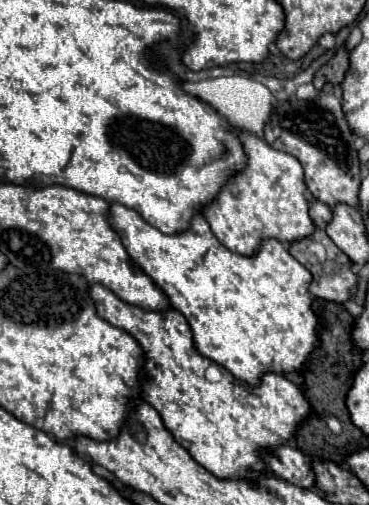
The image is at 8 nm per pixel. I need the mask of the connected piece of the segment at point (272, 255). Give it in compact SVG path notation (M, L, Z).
M119 203L109 205L107 219L111 229L121 237L123 247L137 263L137 267L145 275L149 275L155 285L167 295L171 307L183 313L193 331L195 349L203 357L223 365L237 379L259 383L259 377L265 371L273 371L279 375L297 371L307 361L309 353L317 347L317 317L311 309L311 297L307 293L311 273L295 257L291 257L283 243L279 243L277 239L263 239L257 255L247 257L231 253L225 245L221 245L201 213L195 213L191 219L191 227L177 235L161 233L159 229L143 221L139 213Z

